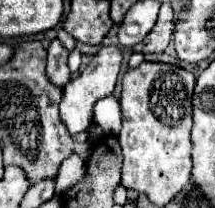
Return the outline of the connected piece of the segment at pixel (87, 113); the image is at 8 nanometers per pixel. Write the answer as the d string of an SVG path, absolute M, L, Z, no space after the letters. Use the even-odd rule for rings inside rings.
M101 47L99 53L93 55L91 63L81 71L81 75L63 87L63 99L59 103L59 113L61 113L61 121L67 125L71 135L89 129L89 125L93 123L93 105L101 97L107 97L113 93L113 87L115 87L117 75L119 75L119 67L121 67L121 49L119 47Z

